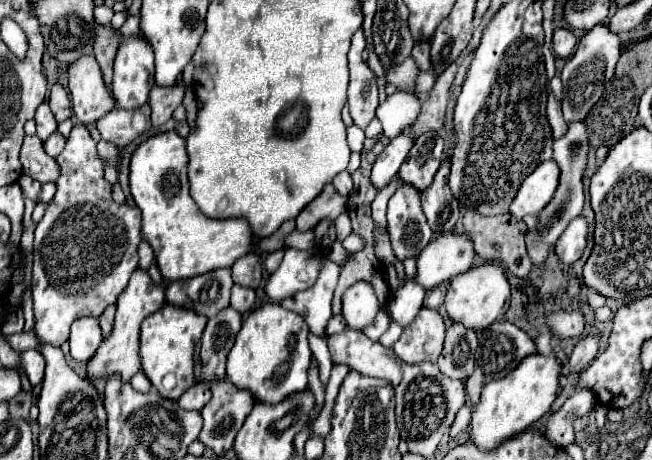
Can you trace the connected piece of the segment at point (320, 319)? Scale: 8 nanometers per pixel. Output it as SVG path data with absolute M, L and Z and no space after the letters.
M321 253L321 275L317 281L309 289L303 289L301 293L295 293L293 297L281 301L285 309L299 313L307 321L311 333L321 337L325 335L325 325L331 317L331 299L337 287L339 269L341 267L333 263L327 253Z

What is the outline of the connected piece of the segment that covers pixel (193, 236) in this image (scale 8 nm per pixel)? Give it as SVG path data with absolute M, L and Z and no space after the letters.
M177 131L155 135L143 141L131 157L131 195L143 213L141 233L155 251L163 279L189 279L215 269L229 269L239 257L251 251L253 233L247 221L217 221L205 217L189 195L189 155L185 139Z

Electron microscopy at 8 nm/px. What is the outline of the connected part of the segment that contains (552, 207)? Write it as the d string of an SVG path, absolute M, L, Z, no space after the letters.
M571 121L569 131L561 139L555 139L553 151L555 151L553 159L557 161L557 165L561 169L559 187L557 187L557 193L555 193L553 201L539 215L539 227L535 231L527 231L527 253L529 253L529 257L531 257L531 261L535 265L541 265L545 261L549 249L555 245L555 241L565 231L569 221L575 219L583 209L583 183L581 183L581 177L583 177L583 169L587 165L587 133L585 133L585 125L581 121Z

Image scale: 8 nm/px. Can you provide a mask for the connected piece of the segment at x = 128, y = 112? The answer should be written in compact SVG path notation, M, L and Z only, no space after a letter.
M113 109L101 117L97 121L97 129L103 141L111 141L119 147L127 147L131 141L135 141L141 133L133 127L133 115L135 109Z

